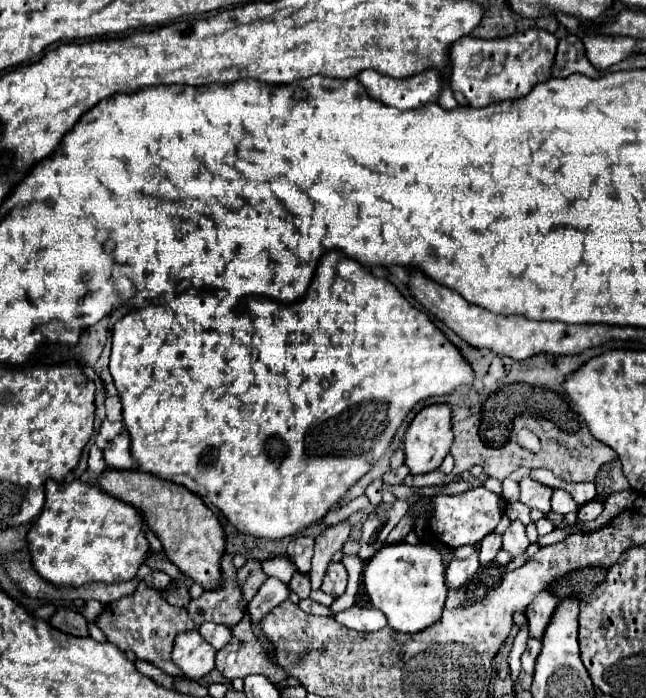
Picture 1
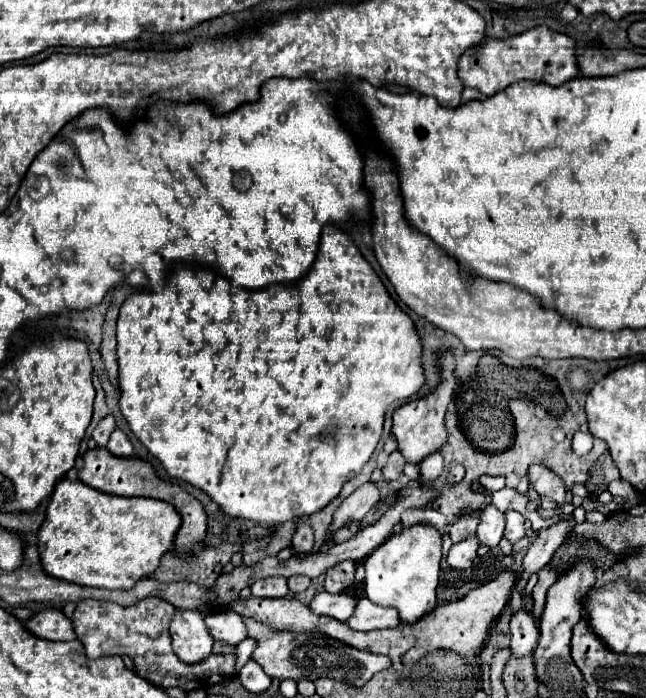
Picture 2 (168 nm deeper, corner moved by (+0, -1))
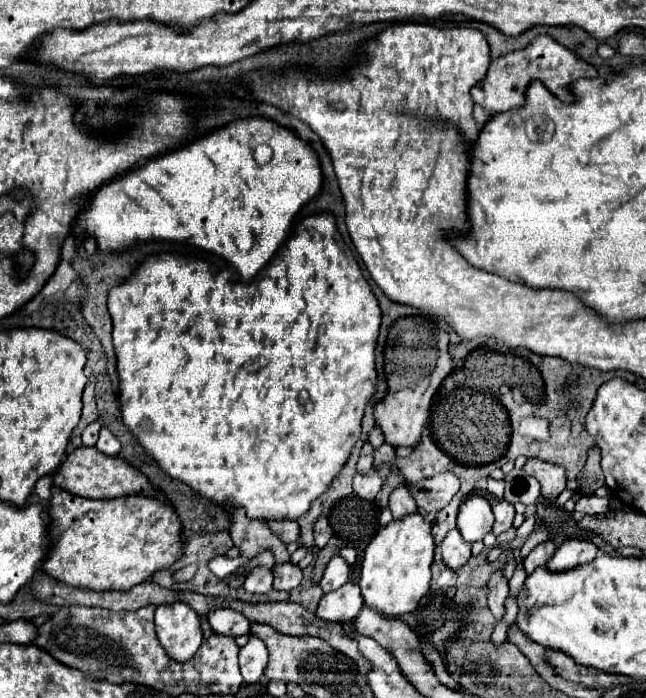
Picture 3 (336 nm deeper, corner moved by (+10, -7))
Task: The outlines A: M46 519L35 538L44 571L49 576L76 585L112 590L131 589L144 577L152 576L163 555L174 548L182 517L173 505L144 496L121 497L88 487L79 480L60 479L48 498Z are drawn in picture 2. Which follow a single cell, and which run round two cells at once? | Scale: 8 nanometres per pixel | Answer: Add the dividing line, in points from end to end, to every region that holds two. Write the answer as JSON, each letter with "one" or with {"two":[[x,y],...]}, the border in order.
{"A":"one"}

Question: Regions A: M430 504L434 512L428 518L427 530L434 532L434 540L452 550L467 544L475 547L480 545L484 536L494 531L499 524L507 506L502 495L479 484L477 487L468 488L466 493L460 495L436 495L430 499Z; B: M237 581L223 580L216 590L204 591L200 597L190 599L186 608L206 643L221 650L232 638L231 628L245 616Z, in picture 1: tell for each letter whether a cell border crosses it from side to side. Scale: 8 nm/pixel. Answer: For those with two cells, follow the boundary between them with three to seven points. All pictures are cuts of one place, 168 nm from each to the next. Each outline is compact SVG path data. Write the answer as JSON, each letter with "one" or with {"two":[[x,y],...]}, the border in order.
{"A":"one","B":{"two":[[197,627],[204,621],[211,621],[223,624],[230,629]]}}

